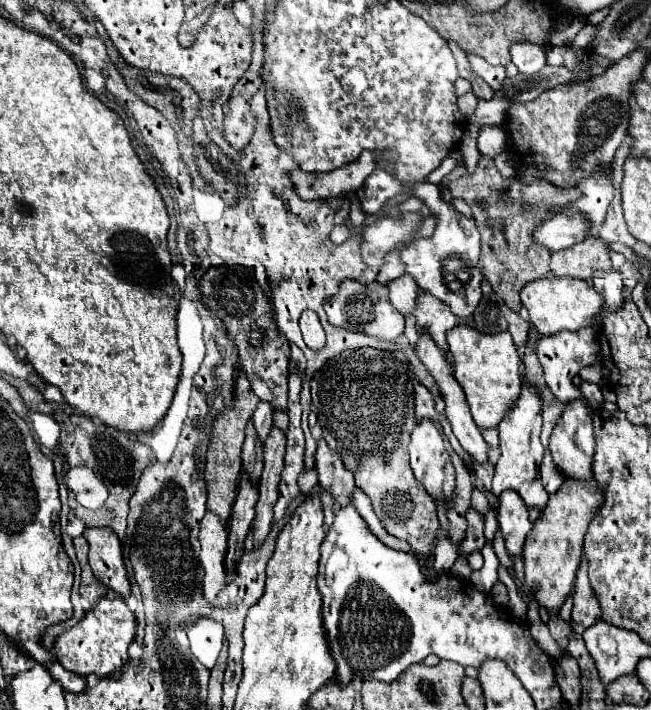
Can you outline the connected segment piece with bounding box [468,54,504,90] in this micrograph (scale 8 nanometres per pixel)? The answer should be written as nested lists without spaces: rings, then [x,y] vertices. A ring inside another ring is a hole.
[[[468,54],[468,62],[472,66],[472,70],[492,88],[492,90],[500,90],[502,82],[504,82],[504,66],[490,66],[488,62],[484,62],[478,56],[470,56]]]

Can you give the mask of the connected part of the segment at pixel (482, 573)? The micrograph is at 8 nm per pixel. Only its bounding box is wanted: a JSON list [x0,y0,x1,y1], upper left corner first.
[470,542,500,592]

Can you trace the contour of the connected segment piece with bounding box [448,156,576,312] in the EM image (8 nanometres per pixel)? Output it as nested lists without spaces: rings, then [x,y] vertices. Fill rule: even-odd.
[[[482,156],[476,172],[470,178],[458,178],[450,182],[450,194],[452,198],[462,198],[466,204],[472,208],[476,226],[482,234],[482,256],[480,256],[480,268],[484,278],[490,282],[492,290],[506,302],[506,306],[514,312],[520,312],[522,300],[520,300],[520,290],[532,282],[544,278],[550,268],[550,254],[542,246],[532,246],[530,232],[532,226],[538,226],[542,220],[548,218],[550,210],[554,206],[568,204],[576,200],[576,190],[574,188],[556,188],[548,182],[536,182],[532,186],[524,186],[518,178],[504,180],[498,170],[494,168],[492,158]],[[522,202],[530,202],[540,210],[540,216],[532,212],[524,212],[520,208]]]

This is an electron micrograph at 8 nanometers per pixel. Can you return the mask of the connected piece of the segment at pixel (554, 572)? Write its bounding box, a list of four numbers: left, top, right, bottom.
[524,480,602,616]

